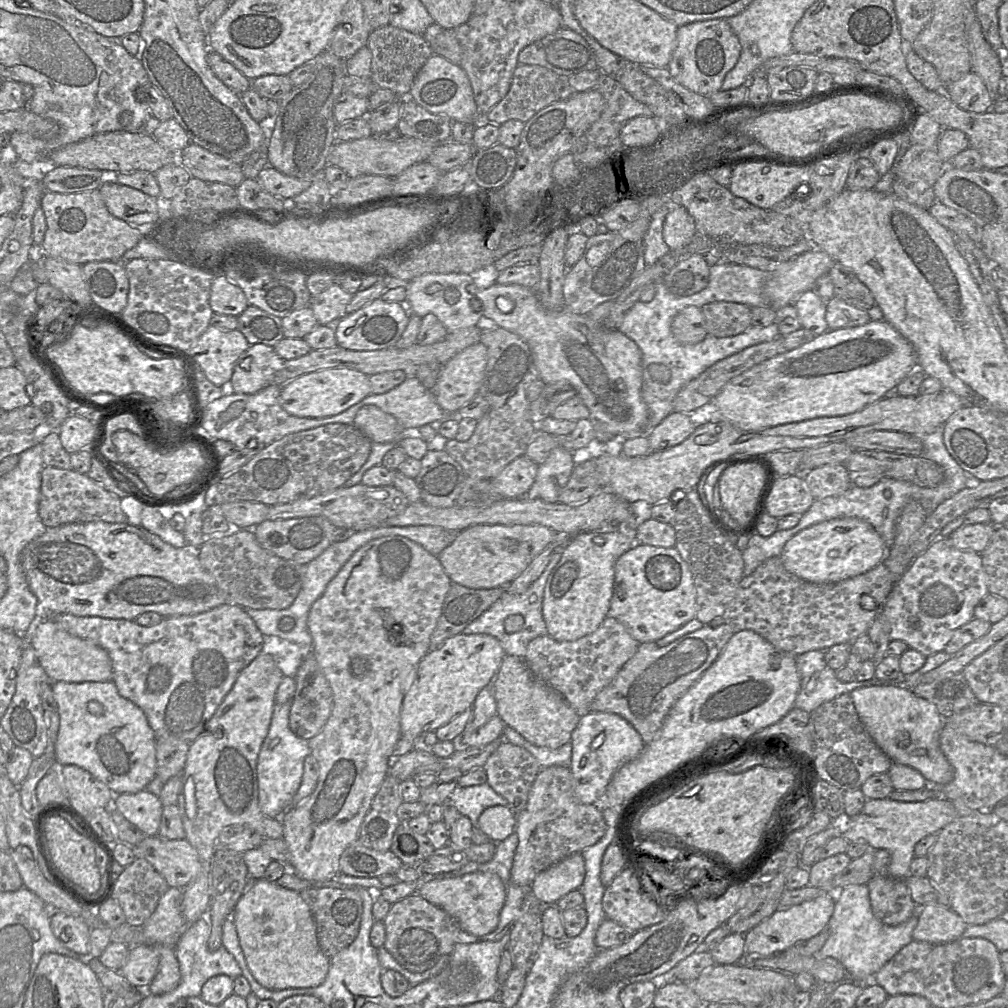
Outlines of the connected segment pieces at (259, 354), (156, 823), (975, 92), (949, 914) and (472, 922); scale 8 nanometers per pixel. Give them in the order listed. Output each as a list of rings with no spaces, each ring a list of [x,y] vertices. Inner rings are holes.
[[[253,344],[238,358],[230,380],[230,390],[254,394],[273,384],[273,376],[285,360],[271,346]]]
[[[146,789],[114,794],[113,808],[146,836],[158,835],[164,806],[155,794]]]
[[[973,71],[943,86],[943,91],[956,105],[969,112],[987,112],[991,110],[996,100],[989,93],[982,79]]]
[[[925,905],[917,907],[918,922],[913,940],[942,944],[960,939],[967,928],[962,918],[948,907]]]
[[[475,872],[461,877],[430,881],[418,890],[418,894],[446,911],[462,930],[474,936],[484,936],[496,929],[506,899],[501,878],[489,872]]]

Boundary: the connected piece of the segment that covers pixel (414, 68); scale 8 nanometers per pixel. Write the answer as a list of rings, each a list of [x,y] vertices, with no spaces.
[[[390,24],[373,30],[369,35],[367,46],[372,53],[372,83],[376,88],[393,91],[400,98],[408,97],[418,72],[433,54],[423,35]]]

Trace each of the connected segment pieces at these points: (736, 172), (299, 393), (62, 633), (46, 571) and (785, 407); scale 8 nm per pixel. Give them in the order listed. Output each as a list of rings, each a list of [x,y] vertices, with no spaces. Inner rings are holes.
[[[747,161],[732,165],[729,191],[737,197],[762,209],[772,209],[774,205],[792,195],[801,185],[808,185],[809,167],[787,167],[769,161]]]
[[[328,368],[295,378],[282,386],[280,404],[290,415],[325,418],[340,414],[371,394],[368,375],[348,368]]]
[[[55,620],[41,623],[30,638],[30,645],[52,681],[81,683],[112,680],[112,663],[107,651],[90,640],[71,635]]]
[[[93,521],[69,523],[47,528],[44,534],[29,542],[20,554],[20,564],[31,591],[40,602],[41,609],[52,612],[53,614],[72,614],[76,616],[98,616],[111,619],[135,620],[142,613],[149,611],[159,613],[163,617],[194,615],[227,603],[226,594],[219,588],[214,577],[201,565],[198,557],[198,549],[199,548],[194,548],[189,545],[181,548],[174,547],[143,526],[131,525],[127,522],[109,523],[105,521]]]
[[[885,320],[869,321],[853,328],[828,330],[812,341],[786,351],[729,380],[710,402],[722,415],[722,421],[746,431],[810,420],[843,416],[857,412],[895,391],[896,386],[918,368],[910,342]]]

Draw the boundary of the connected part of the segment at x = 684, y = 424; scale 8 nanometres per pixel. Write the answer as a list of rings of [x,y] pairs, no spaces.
[[[672,411],[648,432],[651,451],[662,451],[680,444],[697,426],[688,414]]]

